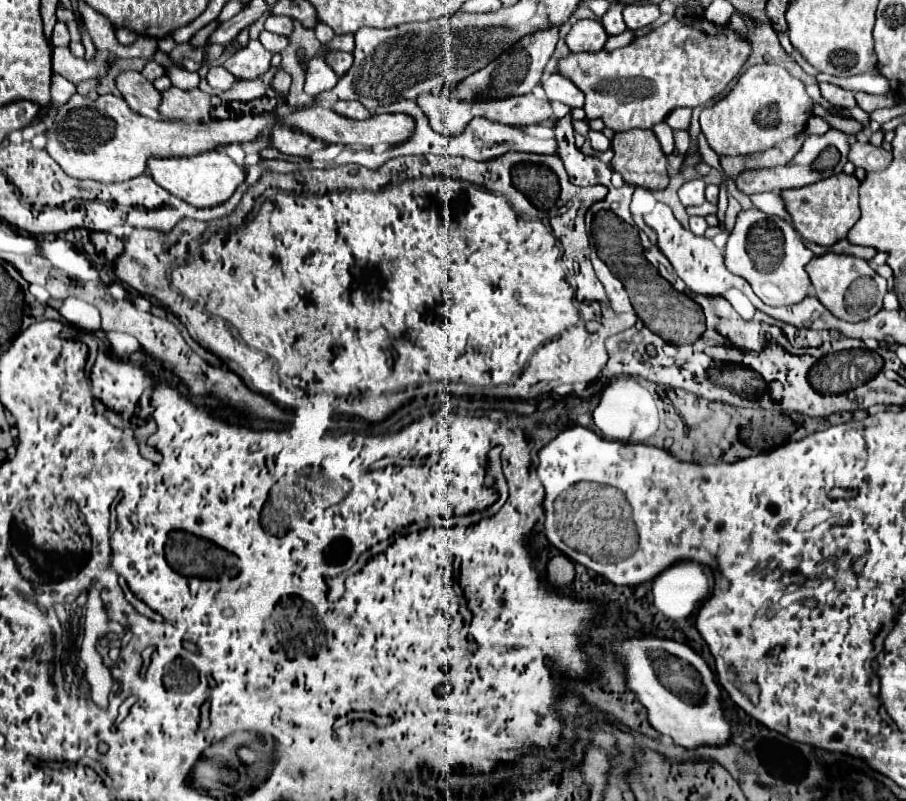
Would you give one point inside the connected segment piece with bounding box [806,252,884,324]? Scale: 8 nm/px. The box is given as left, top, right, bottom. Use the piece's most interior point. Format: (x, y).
(831, 274)

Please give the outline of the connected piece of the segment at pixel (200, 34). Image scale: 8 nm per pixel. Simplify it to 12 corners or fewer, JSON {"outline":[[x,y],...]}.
{"outline":[[210,22],[190,38],[192,48],[204,46],[218,22]]}

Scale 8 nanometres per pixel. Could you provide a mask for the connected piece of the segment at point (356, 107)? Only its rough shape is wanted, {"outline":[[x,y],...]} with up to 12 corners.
{"outline":[[334,102],[332,110],[354,120],[370,118],[360,102]]}

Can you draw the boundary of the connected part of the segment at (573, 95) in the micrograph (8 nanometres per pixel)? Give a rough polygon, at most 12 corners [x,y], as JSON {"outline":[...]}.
{"outline":[[560,74],[540,86],[546,98],[570,108],[584,106],[584,94]]}

